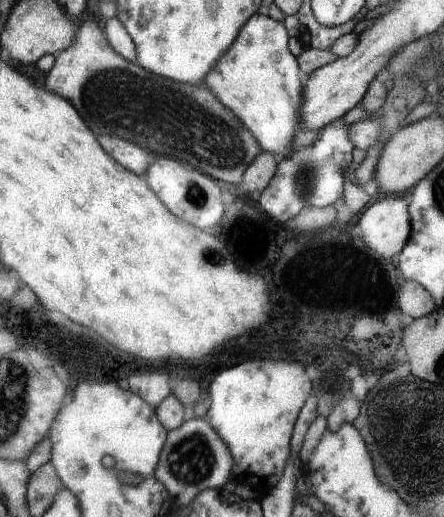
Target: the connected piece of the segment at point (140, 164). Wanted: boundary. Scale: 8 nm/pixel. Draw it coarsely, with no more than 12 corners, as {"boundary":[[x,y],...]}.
{"boundary":[[99,136],[121,166],[145,176],[154,161],[150,149],[117,136]]}

